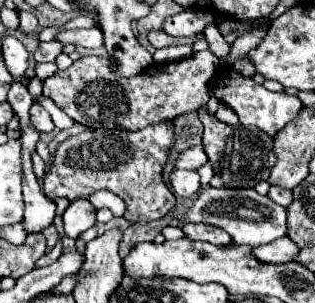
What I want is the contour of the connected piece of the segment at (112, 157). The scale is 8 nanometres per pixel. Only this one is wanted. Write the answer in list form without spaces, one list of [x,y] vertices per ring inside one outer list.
[[[171,121],[133,133],[119,129],[87,129],[85,133],[73,135],[57,145],[53,163],[43,177],[43,193],[49,199],[65,197],[73,203],[75,199],[89,199],[91,193],[105,189],[125,201],[127,221],[135,223],[161,219],[175,207],[175,195],[161,177],[173,139]]]

